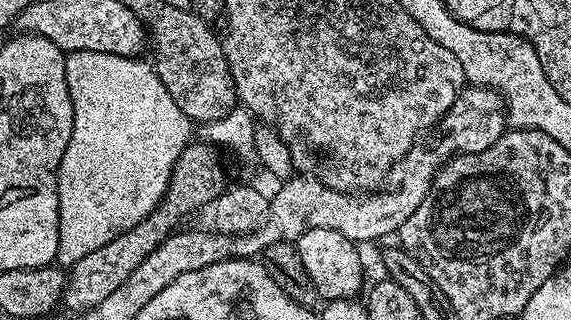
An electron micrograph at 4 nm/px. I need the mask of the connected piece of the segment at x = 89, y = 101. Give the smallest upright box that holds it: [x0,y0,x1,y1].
[57,51,193,269]

